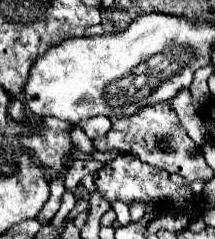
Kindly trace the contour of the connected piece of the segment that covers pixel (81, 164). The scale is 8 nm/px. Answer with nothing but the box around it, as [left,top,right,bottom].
[66,160,104,192]

